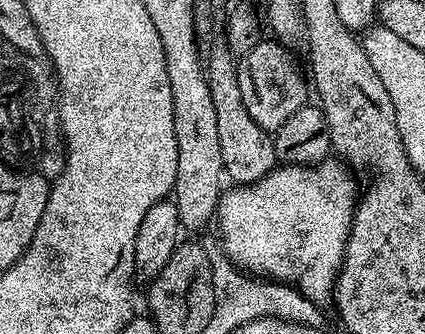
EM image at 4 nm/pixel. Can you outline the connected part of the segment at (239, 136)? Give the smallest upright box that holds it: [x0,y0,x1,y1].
[206,43,276,185]

